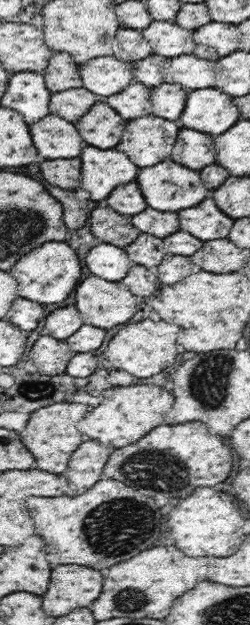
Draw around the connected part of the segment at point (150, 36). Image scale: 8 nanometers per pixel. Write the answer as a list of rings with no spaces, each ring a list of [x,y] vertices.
[[[153,21],[142,33],[153,54],[166,60],[183,56],[183,48],[187,48],[187,40],[191,40],[191,32],[172,21]]]

